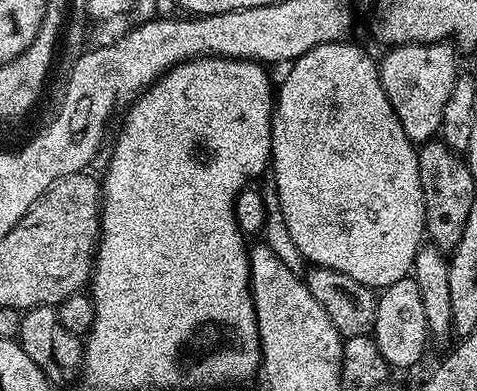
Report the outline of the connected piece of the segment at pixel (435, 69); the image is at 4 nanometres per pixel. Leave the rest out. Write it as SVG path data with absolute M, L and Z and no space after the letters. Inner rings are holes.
M431 42L429 44L407 44L387 49L387 54L380 58L378 75L386 89L388 100L409 136L410 141L415 144L429 142L442 129L442 113L444 104L448 104L448 96L452 92L452 84L460 76L458 62L454 59L455 47L450 44Z

